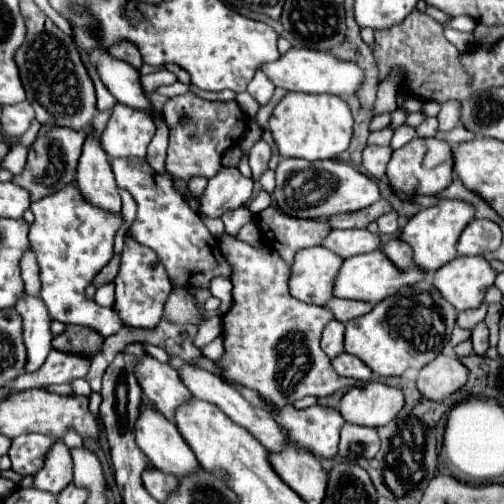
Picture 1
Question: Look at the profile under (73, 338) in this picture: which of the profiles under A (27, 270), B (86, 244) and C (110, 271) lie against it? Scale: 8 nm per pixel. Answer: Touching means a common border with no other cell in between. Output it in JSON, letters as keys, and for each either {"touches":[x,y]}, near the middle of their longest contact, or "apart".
{"A":"apart","B":{"touches":[87,326]},"C":"apart"}

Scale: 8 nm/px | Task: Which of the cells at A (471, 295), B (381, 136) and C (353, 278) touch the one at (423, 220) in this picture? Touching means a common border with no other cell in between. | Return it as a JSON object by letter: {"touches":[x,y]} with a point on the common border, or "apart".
{"A":{"touches":[445,264]},"B":"apart","C":{"touches":[422,268]}}

